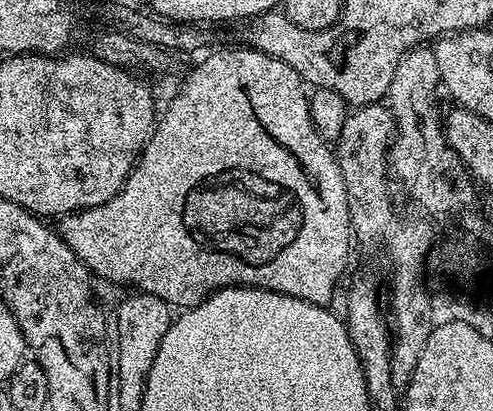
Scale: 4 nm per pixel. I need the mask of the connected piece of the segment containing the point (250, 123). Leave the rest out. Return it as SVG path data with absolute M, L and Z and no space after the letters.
M238 45L230 51L206 54L201 64L190 73L181 92L169 103L165 116L156 120L153 134L141 152L129 180L111 201L103 205L74 211L60 220L61 240L81 258L85 266L98 280L110 279L113 283L134 283L138 292L153 294L173 309L188 309L199 305L208 295L222 287L265 287L291 297L299 297L308 303L332 304L333 290L349 263L351 226L348 213L347 189L343 173L337 164L334 148L317 132L311 121L307 85L282 59L271 57L252 47Z

